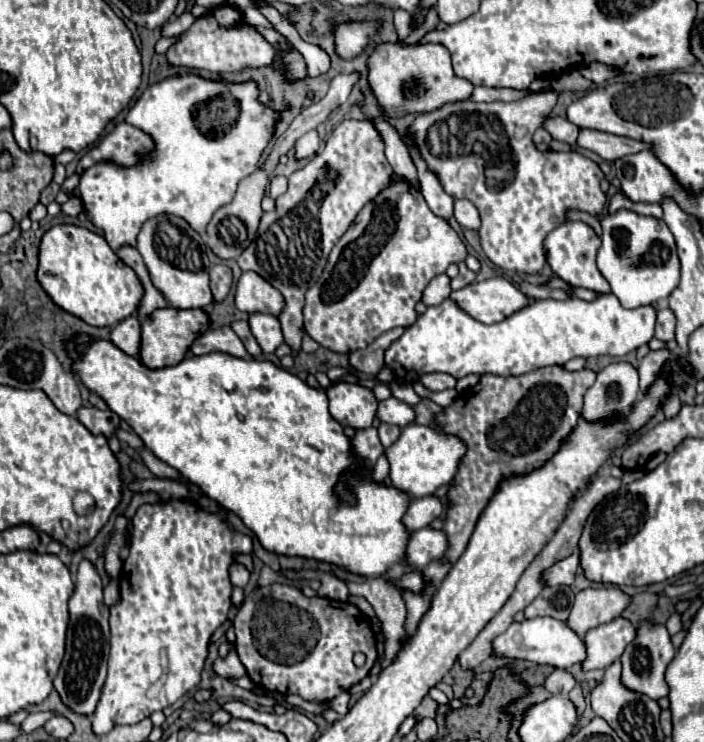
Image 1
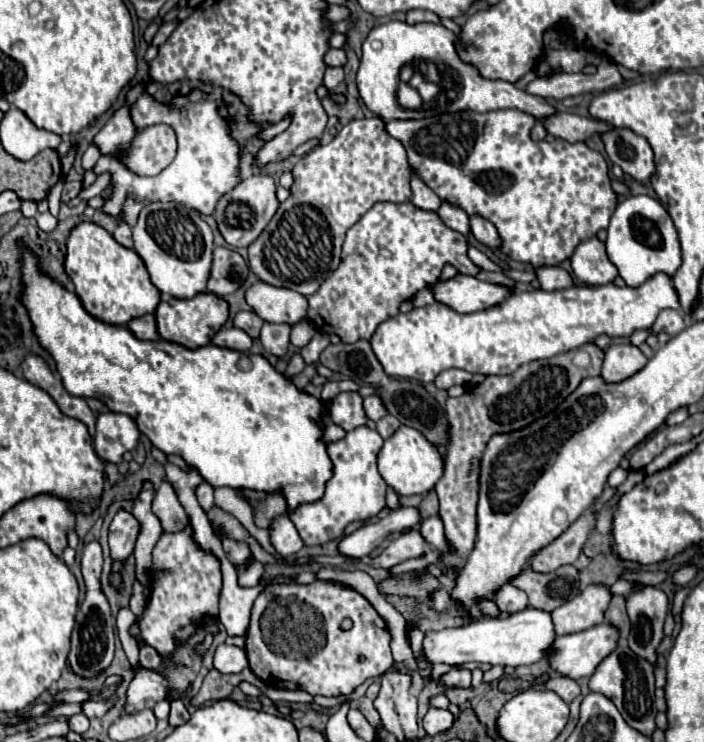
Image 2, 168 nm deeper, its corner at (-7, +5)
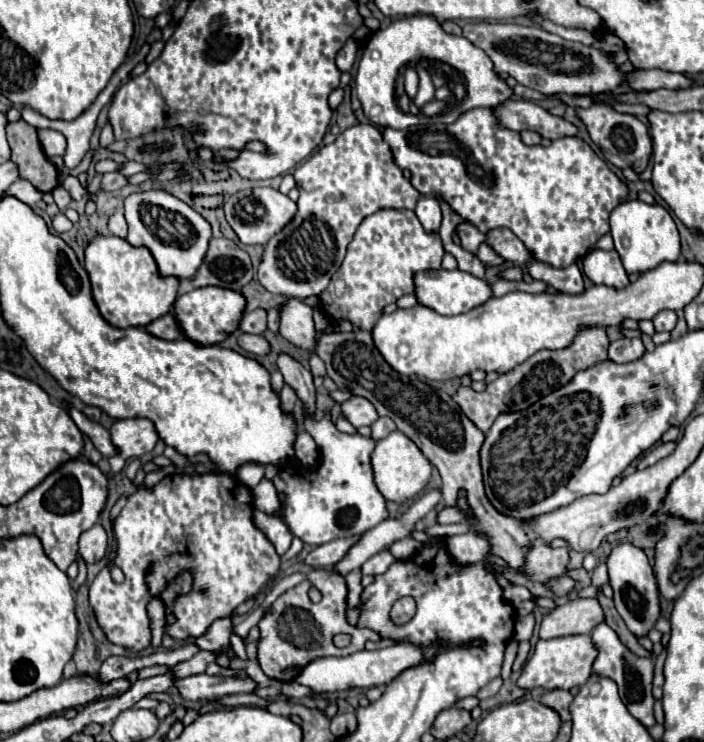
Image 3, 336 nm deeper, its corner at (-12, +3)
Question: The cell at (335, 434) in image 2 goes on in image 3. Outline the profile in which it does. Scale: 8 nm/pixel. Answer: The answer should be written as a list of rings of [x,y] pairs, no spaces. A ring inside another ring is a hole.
[[[300,431],[294,443],[295,457],[300,465],[316,467],[320,460],[320,453],[314,439],[306,431]]]

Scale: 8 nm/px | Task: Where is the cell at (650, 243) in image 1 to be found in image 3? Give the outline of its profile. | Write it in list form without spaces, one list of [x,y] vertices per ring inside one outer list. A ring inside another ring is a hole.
[[[628,200],[618,204],[610,214],[610,234],[614,238],[616,252],[622,258],[622,264],[628,274],[642,274],[656,268],[662,262],[680,260],[680,236],[678,228],[666,208],[660,204],[646,204],[640,200]]]

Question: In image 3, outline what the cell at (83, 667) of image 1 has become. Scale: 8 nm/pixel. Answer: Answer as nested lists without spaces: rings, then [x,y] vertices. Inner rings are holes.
[[[94,524],[80,536],[80,554],[86,564],[100,562],[106,556],[106,550],[108,550],[106,532],[100,524]]]

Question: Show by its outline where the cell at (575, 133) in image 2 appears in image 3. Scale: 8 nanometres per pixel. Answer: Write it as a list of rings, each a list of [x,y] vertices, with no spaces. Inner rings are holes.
[[[516,98],[508,100],[502,106],[498,106],[498,110],[494,110],[494,114],[498,116],[498,120],[504,128],[518,130],[518,132],[534,130],[542,138],[548,138],[548,140],[578,134],[578,128],[572,122],[564,120],[562,116],[554,116],[548,110],[544,110],[542,106],[528,102],[528,100],[516,100]]]

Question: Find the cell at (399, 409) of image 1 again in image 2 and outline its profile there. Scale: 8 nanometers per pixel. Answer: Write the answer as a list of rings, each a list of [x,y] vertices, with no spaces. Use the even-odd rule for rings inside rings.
[[[375,396],[363,398],[363,410],[365,410],[365,416],[369,420],[379,420],[379,418],[383,418],[387,414],[383,410],[383,402],[379,402],[379,398],[375,398]]]

